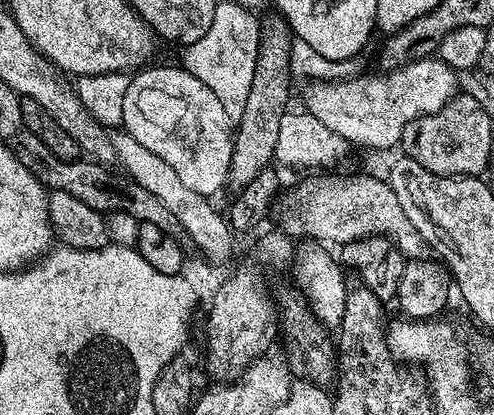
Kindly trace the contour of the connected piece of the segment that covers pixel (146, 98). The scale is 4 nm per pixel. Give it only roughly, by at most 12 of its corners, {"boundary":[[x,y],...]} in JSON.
{"boundary":[[187,68],[129,79],[122,128],[207,198],[234,128]]}

